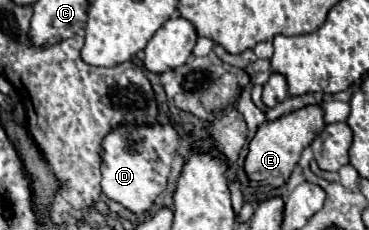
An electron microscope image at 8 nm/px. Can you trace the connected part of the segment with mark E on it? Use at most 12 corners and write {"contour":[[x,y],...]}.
{"contour":[[324,108],[264,122],[250,142],[250,180],[284,186],[324,128]]}

